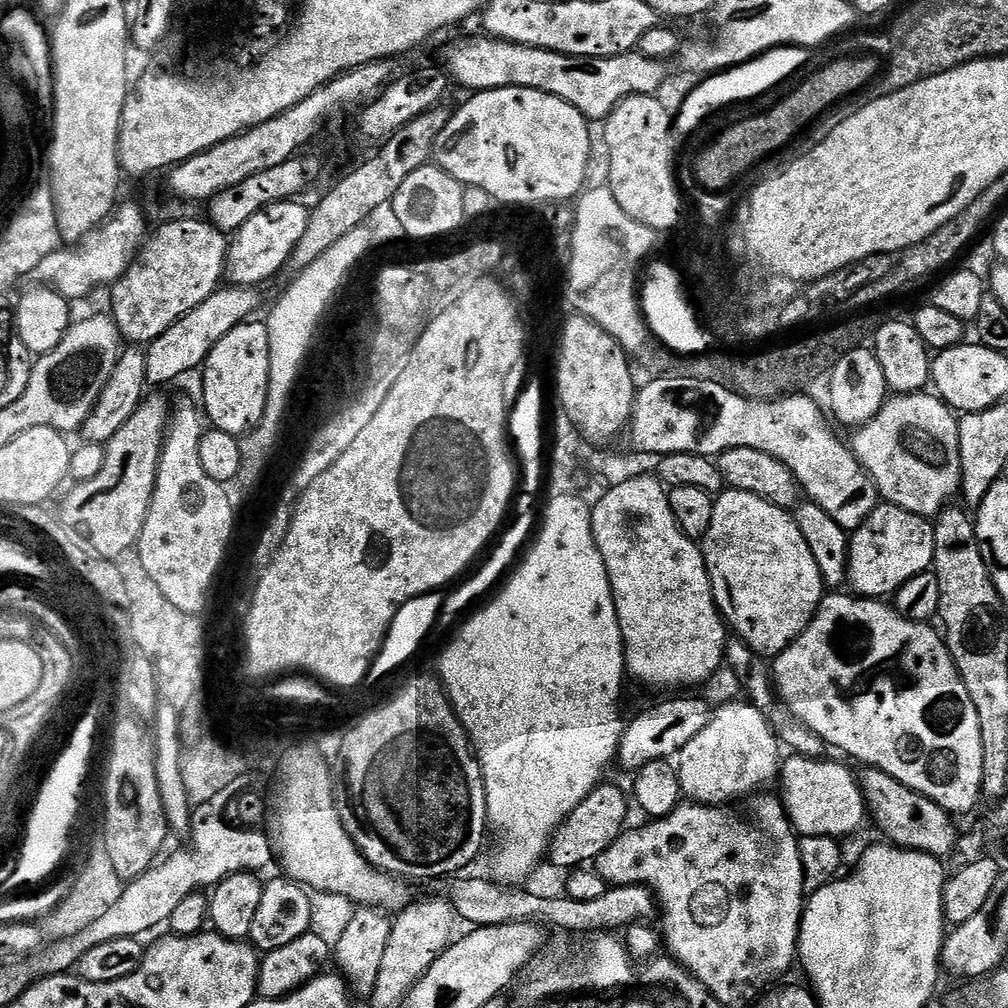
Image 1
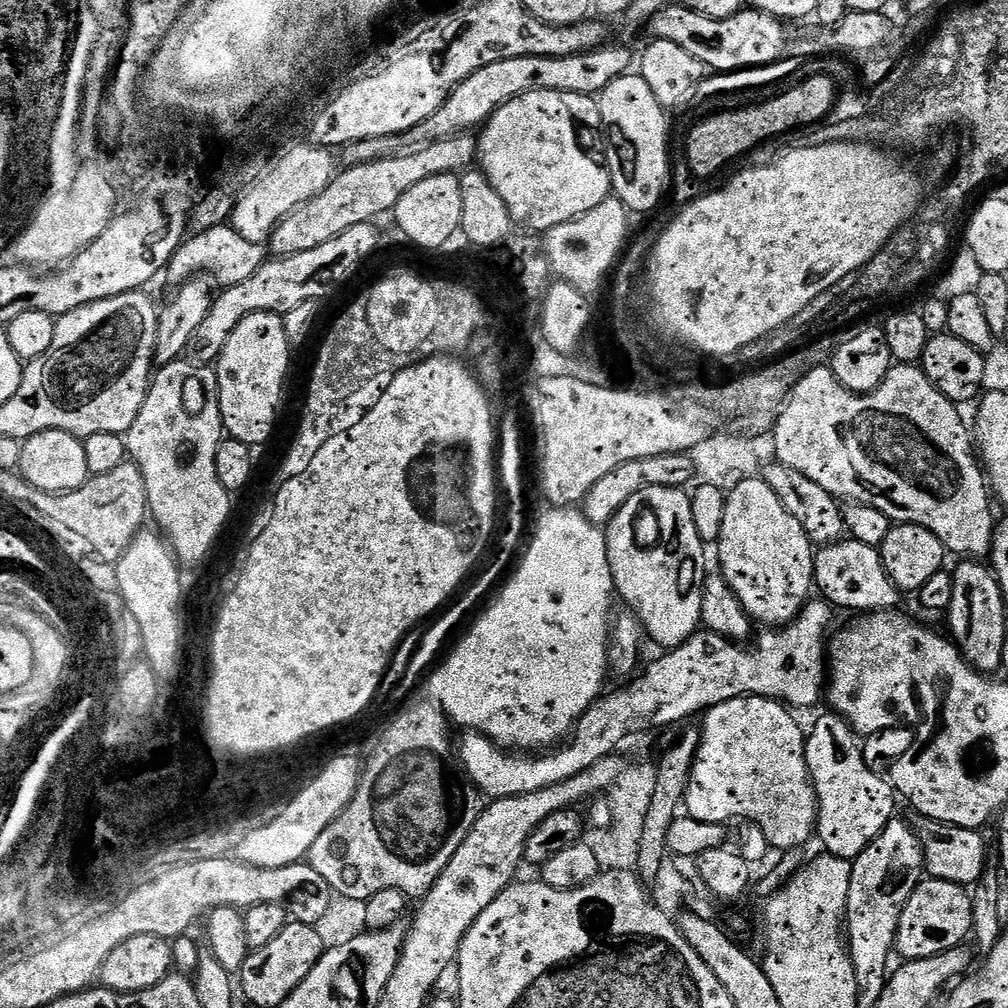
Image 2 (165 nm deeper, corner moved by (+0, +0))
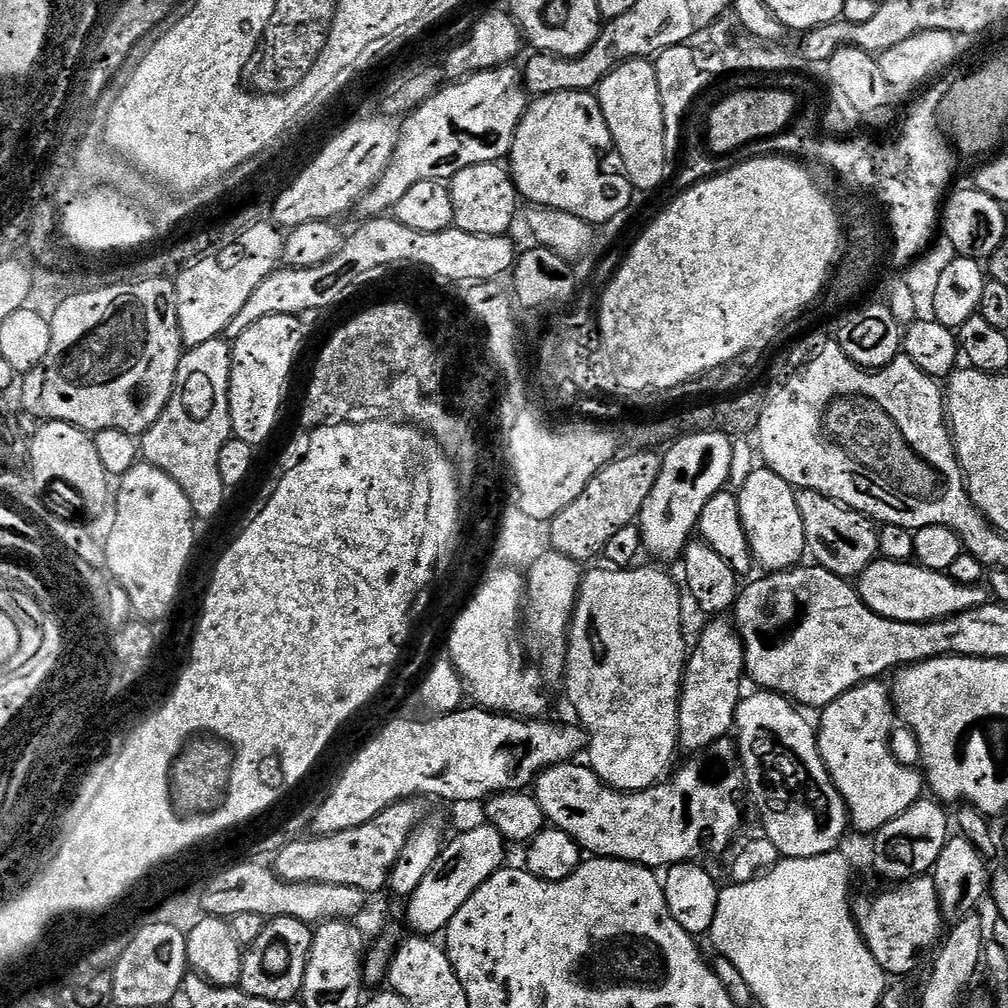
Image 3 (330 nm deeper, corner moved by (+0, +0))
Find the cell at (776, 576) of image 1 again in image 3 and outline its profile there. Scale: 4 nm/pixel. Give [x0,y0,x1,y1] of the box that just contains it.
[738,466,806,572]

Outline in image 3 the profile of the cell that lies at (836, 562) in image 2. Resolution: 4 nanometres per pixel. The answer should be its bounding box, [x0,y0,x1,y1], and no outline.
[858,558,986,624]

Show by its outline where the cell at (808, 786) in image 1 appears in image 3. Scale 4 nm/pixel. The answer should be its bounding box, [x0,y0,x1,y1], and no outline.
[816,679,926,834]

